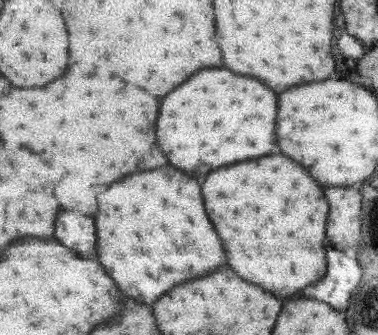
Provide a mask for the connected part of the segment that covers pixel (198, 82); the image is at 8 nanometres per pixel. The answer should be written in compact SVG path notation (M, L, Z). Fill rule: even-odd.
M201 69L193 73L189 81L173 89L173 93L163 97L159 105L159 115L155 121L157 145L175 169L183 171L189 177L199 179L217 167L273 153L273 149L277 147L275 135L273 135L275 109L277 109L275 93L263 87L259 81L233 75L225 69Z

